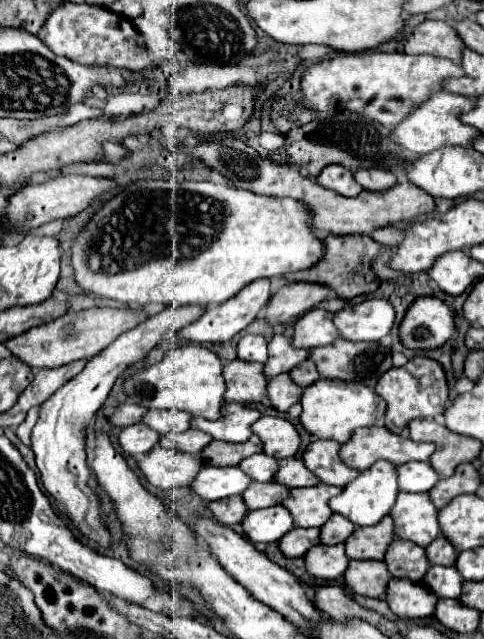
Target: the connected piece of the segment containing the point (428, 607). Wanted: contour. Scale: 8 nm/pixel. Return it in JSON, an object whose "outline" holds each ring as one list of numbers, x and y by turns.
{"outline":[[390,579,388,583,388,607,400,619,424,619,434,613,436,597,424,589,422,583,408,579]]}

